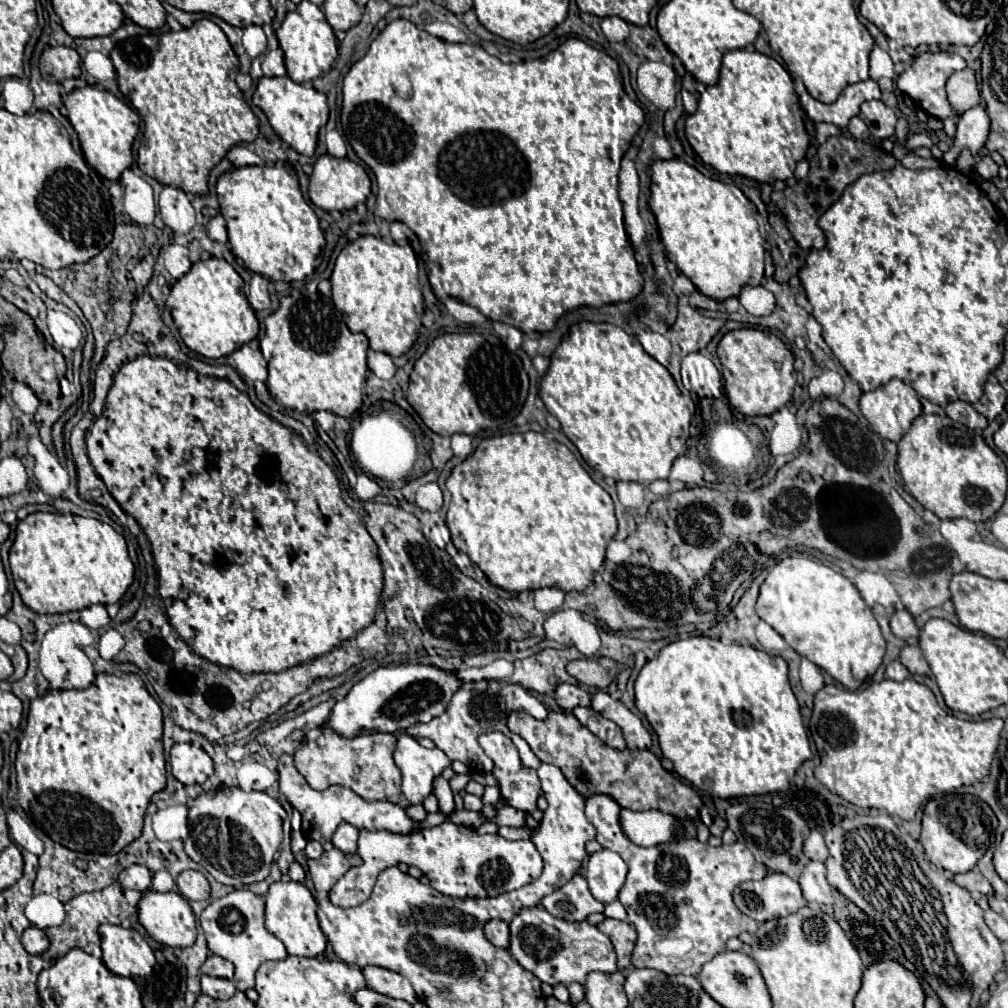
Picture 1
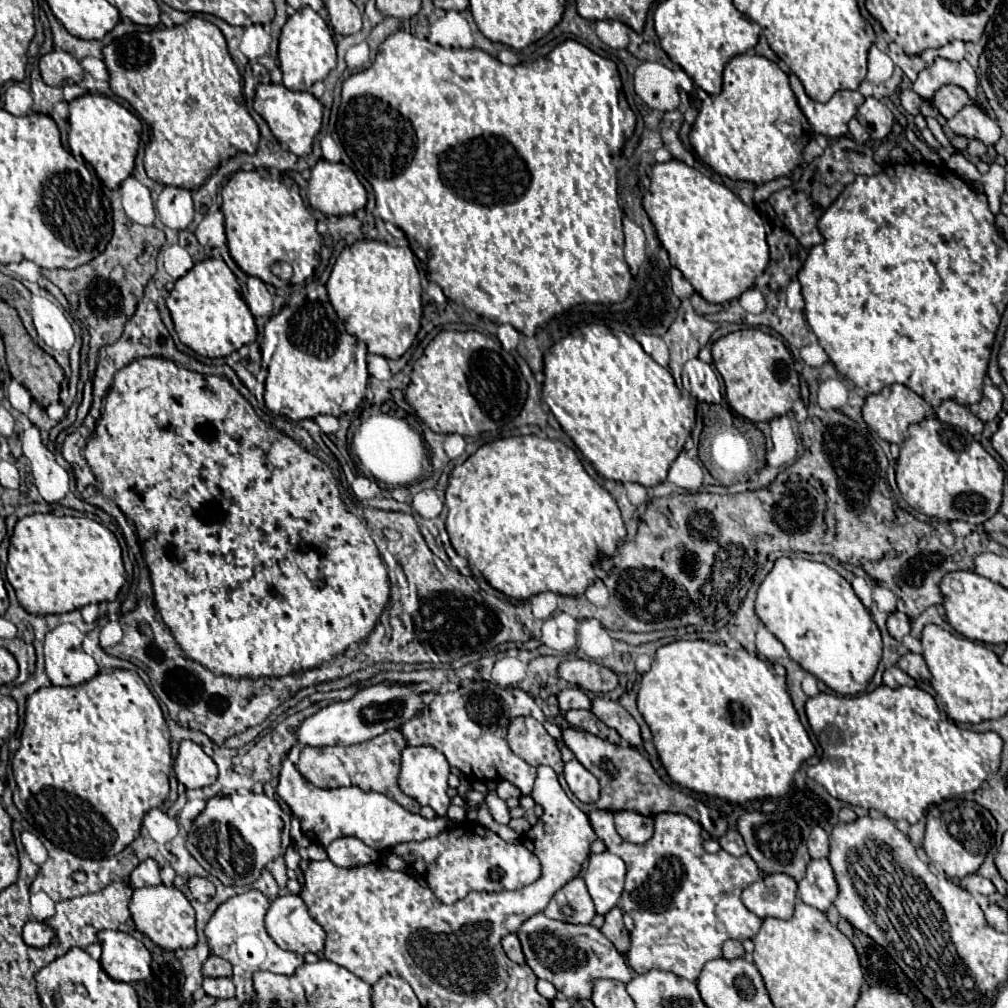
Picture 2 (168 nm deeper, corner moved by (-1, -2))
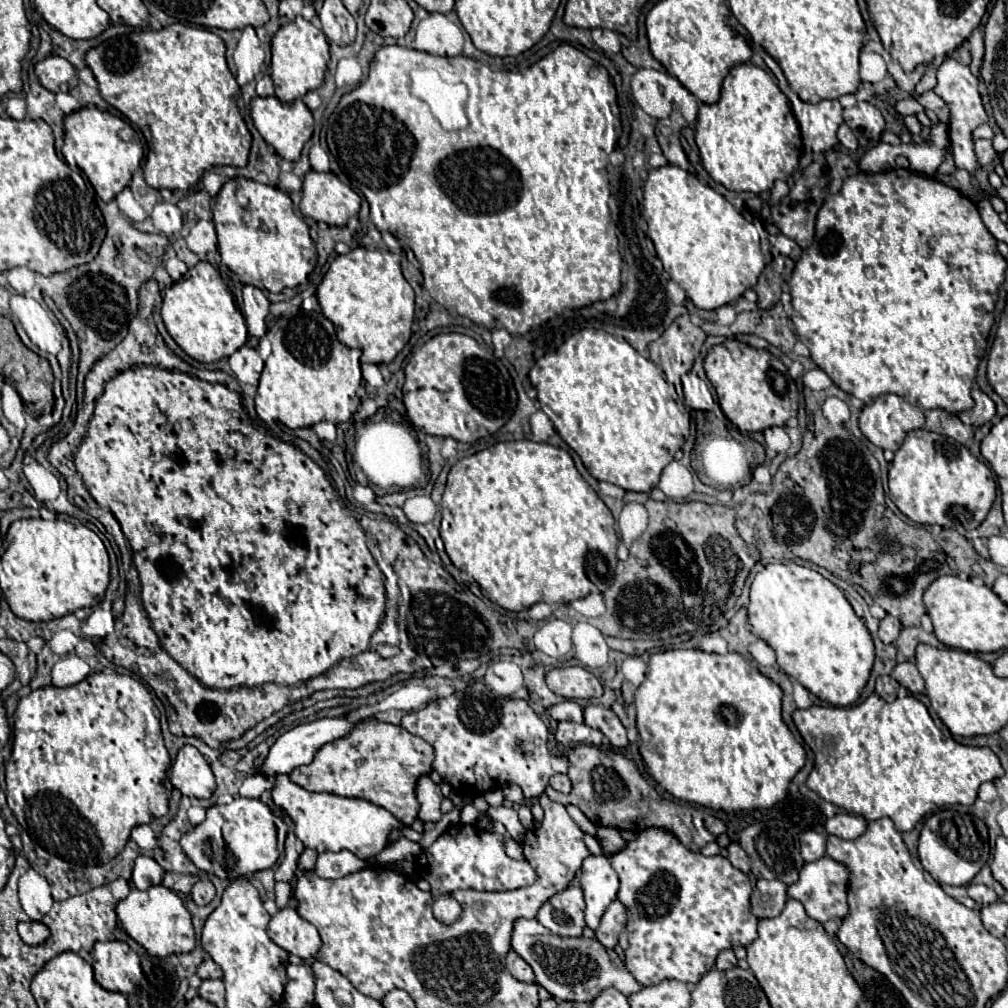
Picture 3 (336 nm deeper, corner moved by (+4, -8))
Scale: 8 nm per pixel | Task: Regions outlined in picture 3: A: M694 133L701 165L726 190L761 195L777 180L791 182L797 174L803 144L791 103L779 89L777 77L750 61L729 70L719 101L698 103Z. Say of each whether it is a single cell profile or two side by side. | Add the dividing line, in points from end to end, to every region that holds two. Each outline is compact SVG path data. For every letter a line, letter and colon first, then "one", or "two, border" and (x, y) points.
A: one

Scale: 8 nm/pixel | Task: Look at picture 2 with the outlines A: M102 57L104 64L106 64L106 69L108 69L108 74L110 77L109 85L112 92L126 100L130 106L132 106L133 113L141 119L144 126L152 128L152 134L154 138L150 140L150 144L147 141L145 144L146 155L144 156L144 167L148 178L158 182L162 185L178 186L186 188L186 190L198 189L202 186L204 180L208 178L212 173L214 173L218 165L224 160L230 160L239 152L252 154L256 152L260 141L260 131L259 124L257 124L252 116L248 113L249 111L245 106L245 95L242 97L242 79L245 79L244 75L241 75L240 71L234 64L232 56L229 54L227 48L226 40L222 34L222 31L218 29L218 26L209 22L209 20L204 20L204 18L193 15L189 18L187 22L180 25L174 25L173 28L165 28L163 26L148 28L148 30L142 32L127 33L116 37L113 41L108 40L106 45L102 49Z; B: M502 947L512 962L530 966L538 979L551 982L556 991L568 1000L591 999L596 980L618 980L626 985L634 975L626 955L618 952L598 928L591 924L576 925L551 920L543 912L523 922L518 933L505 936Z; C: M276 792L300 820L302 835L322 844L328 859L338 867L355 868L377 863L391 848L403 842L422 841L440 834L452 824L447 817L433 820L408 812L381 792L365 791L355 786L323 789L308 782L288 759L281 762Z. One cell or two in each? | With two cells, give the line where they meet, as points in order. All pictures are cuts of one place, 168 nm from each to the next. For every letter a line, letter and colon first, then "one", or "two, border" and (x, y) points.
A: one
B: two, border (517, 933), (516, 935), (527, 963)
C: two, border (324, 846), (336, 837), (352, 835), (361, 839), (382, 855)

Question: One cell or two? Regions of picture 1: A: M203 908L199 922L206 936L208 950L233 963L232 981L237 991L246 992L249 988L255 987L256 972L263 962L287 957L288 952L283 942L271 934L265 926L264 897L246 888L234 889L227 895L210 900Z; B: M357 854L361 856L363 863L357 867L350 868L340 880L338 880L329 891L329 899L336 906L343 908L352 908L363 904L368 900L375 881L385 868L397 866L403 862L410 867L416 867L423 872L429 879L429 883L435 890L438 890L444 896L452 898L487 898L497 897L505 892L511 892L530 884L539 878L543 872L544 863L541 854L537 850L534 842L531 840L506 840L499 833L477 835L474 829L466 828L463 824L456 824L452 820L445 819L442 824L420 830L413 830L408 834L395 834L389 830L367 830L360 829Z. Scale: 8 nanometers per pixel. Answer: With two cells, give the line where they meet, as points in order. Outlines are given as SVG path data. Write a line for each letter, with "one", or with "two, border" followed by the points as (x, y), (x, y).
A: one
B: one

